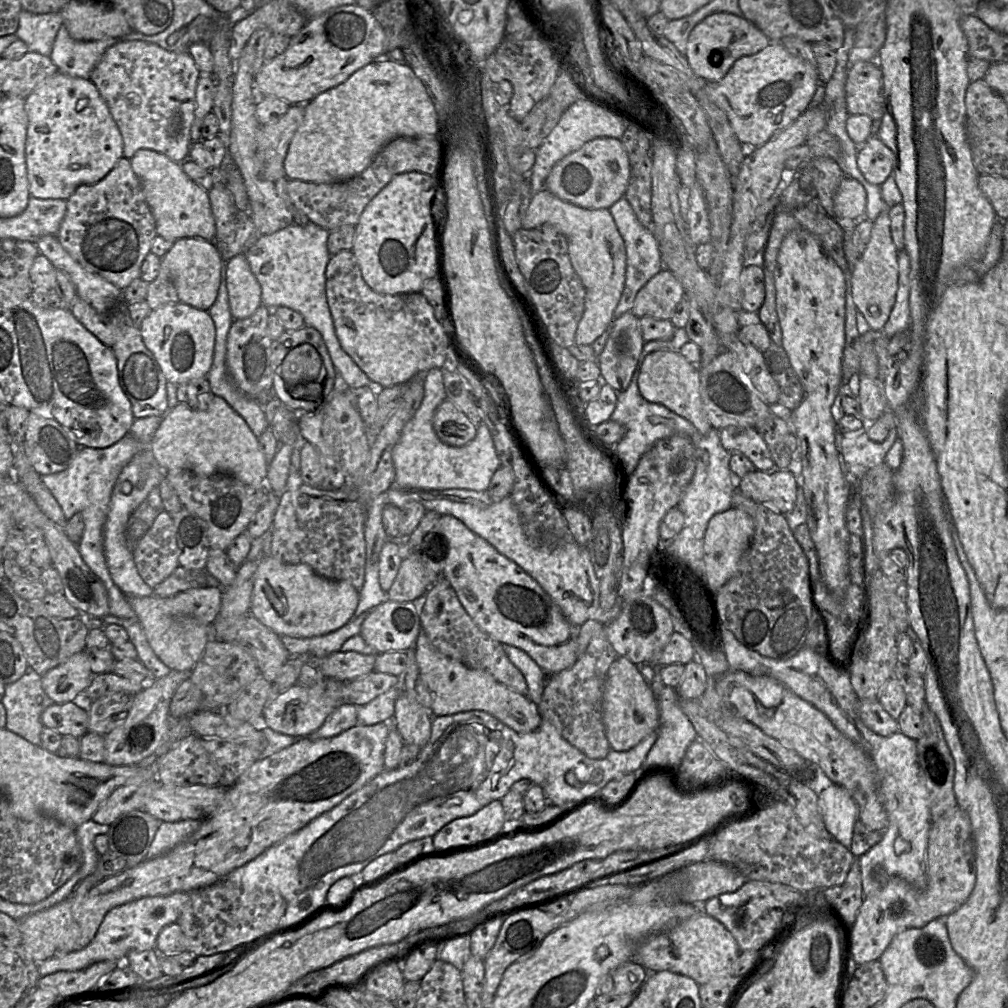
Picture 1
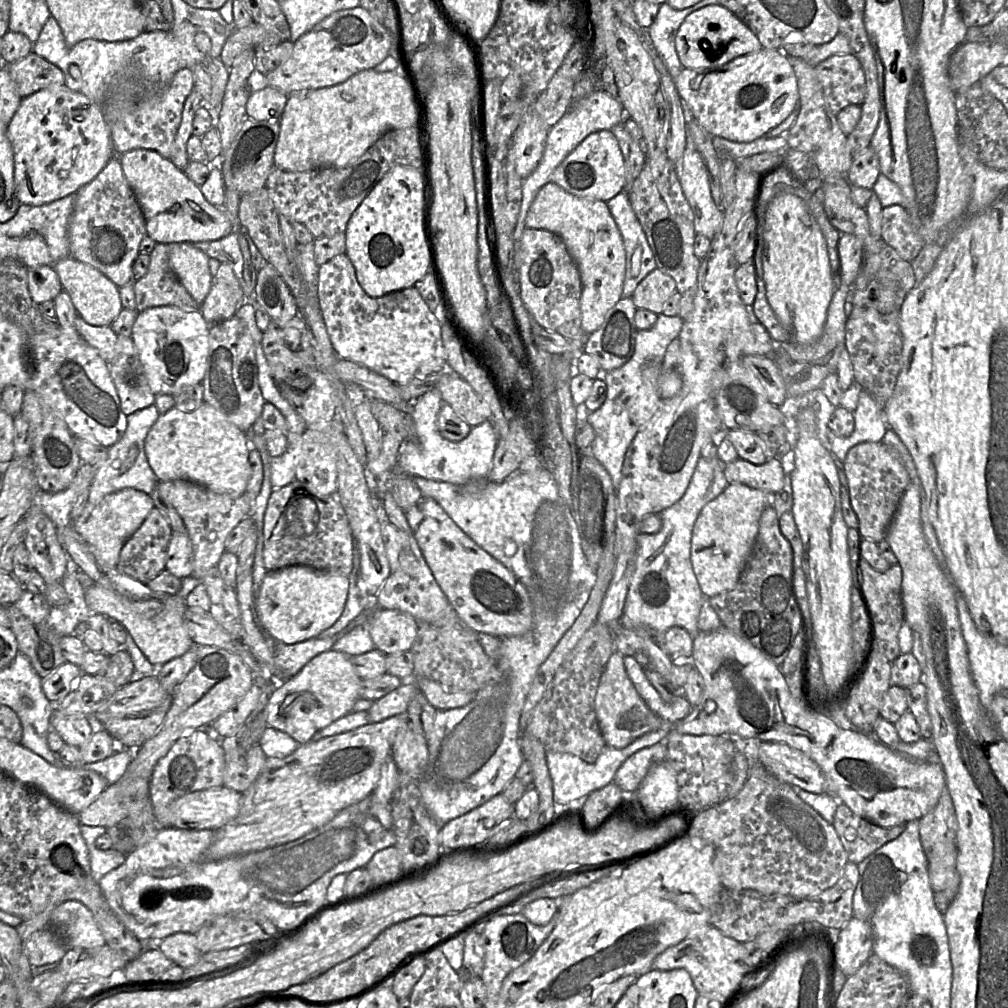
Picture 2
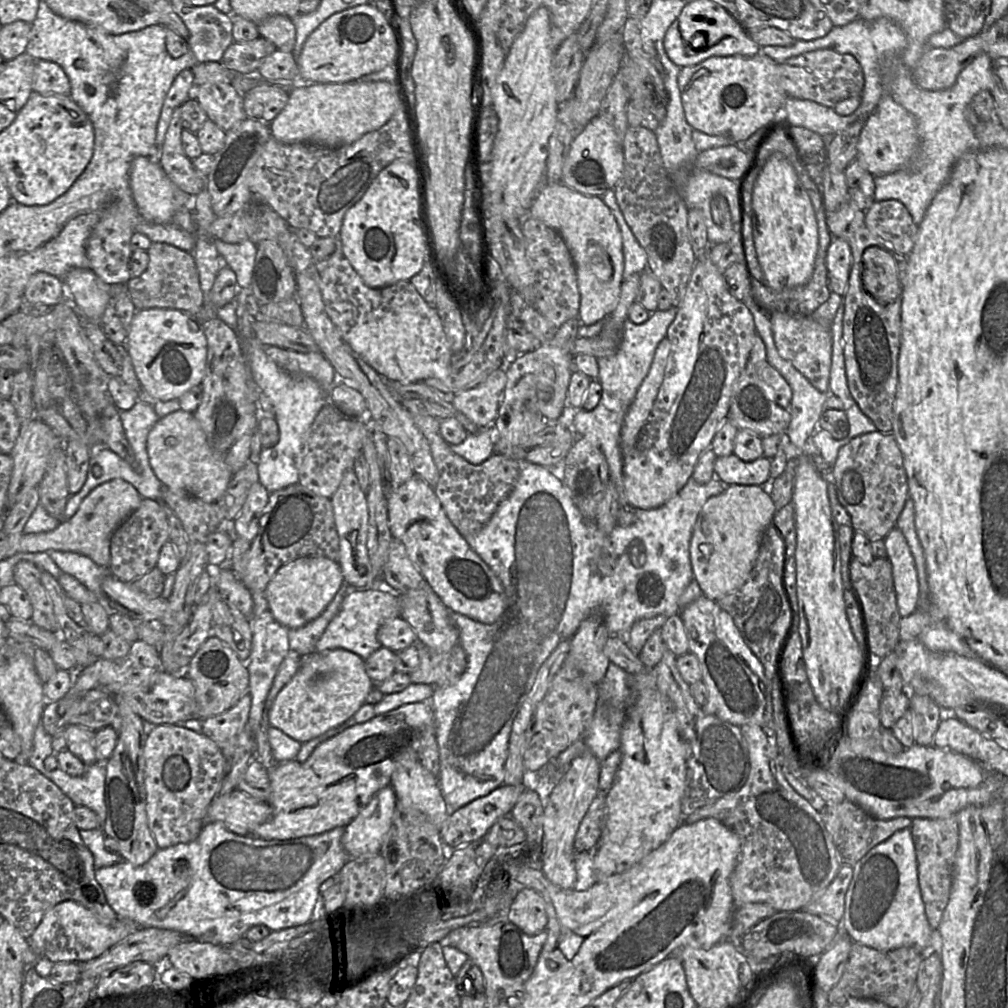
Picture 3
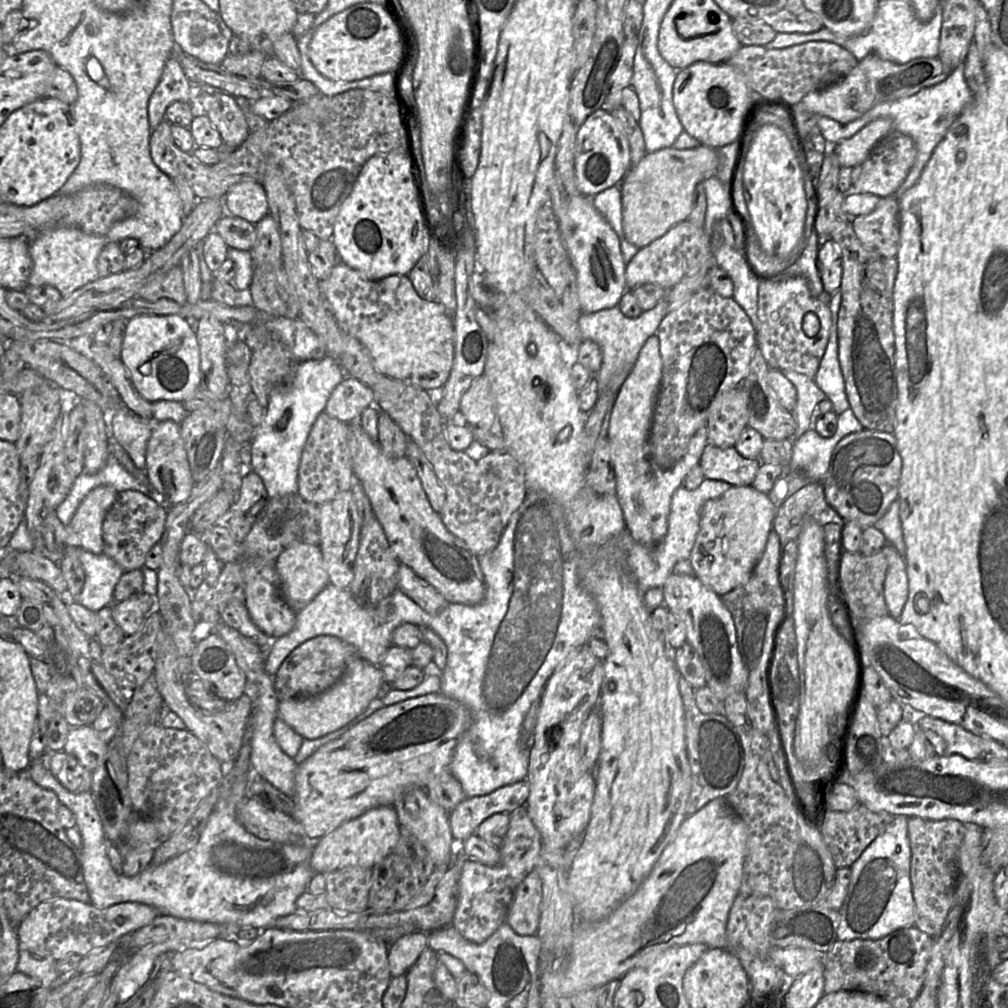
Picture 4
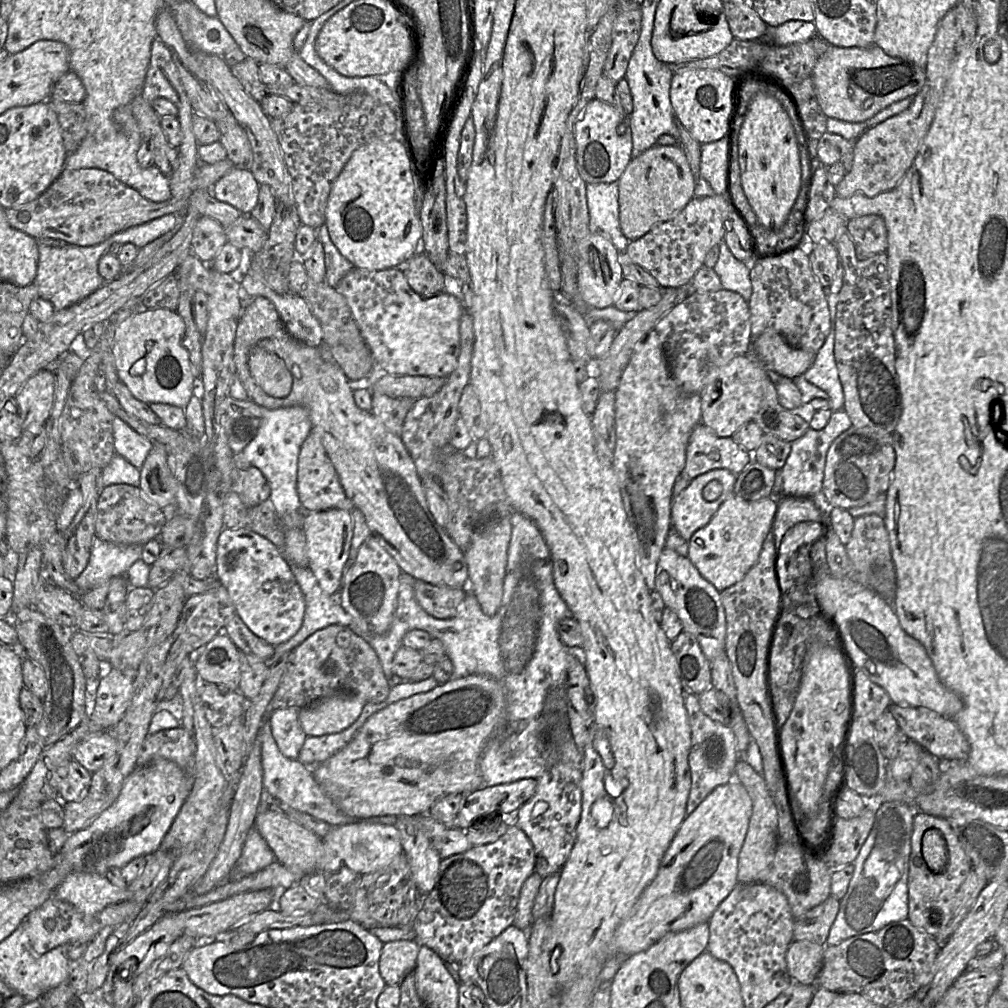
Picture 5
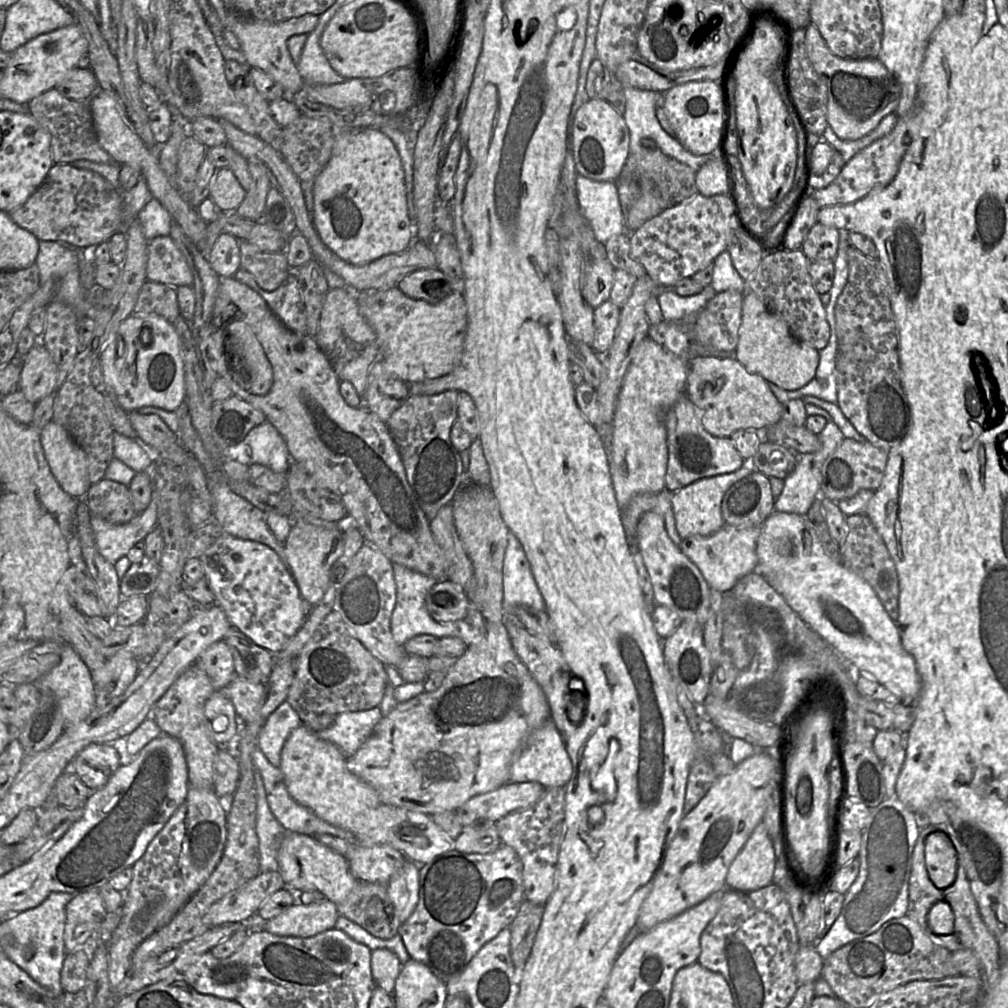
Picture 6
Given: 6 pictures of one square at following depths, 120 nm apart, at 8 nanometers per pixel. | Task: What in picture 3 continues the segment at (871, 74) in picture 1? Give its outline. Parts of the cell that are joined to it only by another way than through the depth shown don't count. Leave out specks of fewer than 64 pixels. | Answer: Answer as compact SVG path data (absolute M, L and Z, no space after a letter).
M831 49L814 50L777 62L776 81L787 97L812 100L832 109L842 100L861 96L865 82L863 69L853 55Z

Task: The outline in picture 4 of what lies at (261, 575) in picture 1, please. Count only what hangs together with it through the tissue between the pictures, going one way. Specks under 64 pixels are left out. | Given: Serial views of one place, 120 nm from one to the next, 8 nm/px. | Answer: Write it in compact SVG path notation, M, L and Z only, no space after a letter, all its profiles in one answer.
M292 543L279 555L275 567L281 595L295 611L330 584L319 546Z

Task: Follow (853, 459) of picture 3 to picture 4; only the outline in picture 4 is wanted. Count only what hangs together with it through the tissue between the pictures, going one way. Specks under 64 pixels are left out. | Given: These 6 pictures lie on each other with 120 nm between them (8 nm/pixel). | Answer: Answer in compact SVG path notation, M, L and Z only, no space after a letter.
M864 429L848 434L835 446L826 478L822 481L826 501L845 521L853 521L861 528L871 527L897 500L901 469L902 459L893 433Z

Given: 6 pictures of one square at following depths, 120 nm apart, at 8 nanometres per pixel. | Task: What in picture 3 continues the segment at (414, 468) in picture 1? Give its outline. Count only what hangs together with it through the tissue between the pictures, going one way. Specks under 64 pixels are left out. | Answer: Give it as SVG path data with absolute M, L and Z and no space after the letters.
M481 428L477 433L469 434L457 445L450 445L451 450L471 464L478 465L495 453L495 433L492 428Z

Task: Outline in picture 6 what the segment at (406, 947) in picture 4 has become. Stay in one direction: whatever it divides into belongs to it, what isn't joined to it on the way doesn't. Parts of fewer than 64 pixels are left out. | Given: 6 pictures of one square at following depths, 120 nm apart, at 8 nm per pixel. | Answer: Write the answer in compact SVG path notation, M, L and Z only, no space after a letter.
M378 948L371 954L371 972L376 986L392 994L402 964L395 953L386 948Z

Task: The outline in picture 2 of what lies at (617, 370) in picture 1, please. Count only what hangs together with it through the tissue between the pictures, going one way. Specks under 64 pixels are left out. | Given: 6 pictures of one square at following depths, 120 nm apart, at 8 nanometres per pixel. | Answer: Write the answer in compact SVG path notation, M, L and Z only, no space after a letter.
M622 297L607 313L602 325L585 338L583 350L596 359L602 372L620 368L633 356L638 332L635 324L637 309L632 297Z

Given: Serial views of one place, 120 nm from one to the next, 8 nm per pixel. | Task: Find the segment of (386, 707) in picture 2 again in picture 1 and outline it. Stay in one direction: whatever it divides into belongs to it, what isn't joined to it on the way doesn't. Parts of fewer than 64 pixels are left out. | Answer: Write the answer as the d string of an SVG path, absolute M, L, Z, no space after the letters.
M398 687L392 688L368 704L357 706L357 724L370 726L392 721L395 702L401 693Z

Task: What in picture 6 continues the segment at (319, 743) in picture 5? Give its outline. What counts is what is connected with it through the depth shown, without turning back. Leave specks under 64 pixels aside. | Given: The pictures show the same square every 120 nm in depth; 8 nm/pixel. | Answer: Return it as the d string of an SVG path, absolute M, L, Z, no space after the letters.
M378 706L370 710L344 712L336 715L330 727L315 733L322 740L337 746L341 753L349 758L369 738L381 719L381 710Z

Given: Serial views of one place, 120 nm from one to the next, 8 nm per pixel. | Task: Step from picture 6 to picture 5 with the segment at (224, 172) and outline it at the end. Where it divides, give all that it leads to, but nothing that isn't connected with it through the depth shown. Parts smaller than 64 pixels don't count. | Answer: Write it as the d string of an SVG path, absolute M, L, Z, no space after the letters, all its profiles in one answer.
M233 168L220 178L212 188L214 197L250 215L258 202L260 184L249 169Z

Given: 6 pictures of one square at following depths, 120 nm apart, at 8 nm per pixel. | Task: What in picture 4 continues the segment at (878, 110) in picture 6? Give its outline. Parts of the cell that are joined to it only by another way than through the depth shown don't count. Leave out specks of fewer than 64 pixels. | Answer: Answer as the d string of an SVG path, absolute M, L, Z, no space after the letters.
M870 54L860 60L841 81L826 89L808 93L801 102L813 113L840 123L848 123L861 117L880 102L914 95L924 88L945 80L951 72L952 70L947 68L938 57L916 58L899 64Z

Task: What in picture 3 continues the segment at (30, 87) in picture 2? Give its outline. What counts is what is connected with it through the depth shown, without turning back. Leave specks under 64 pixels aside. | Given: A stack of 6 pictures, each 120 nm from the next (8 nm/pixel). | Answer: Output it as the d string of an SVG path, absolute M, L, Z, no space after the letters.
M36 60L32 79L33 93L70 96L70 81L58 64Z

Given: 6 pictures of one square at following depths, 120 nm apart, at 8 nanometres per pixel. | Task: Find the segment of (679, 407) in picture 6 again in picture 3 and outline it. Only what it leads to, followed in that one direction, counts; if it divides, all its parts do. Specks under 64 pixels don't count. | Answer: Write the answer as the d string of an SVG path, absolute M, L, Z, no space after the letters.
M735 454L717 457L714 475L726 486L765 485L770 479L771 459L760 457L751 462L741 460Z

